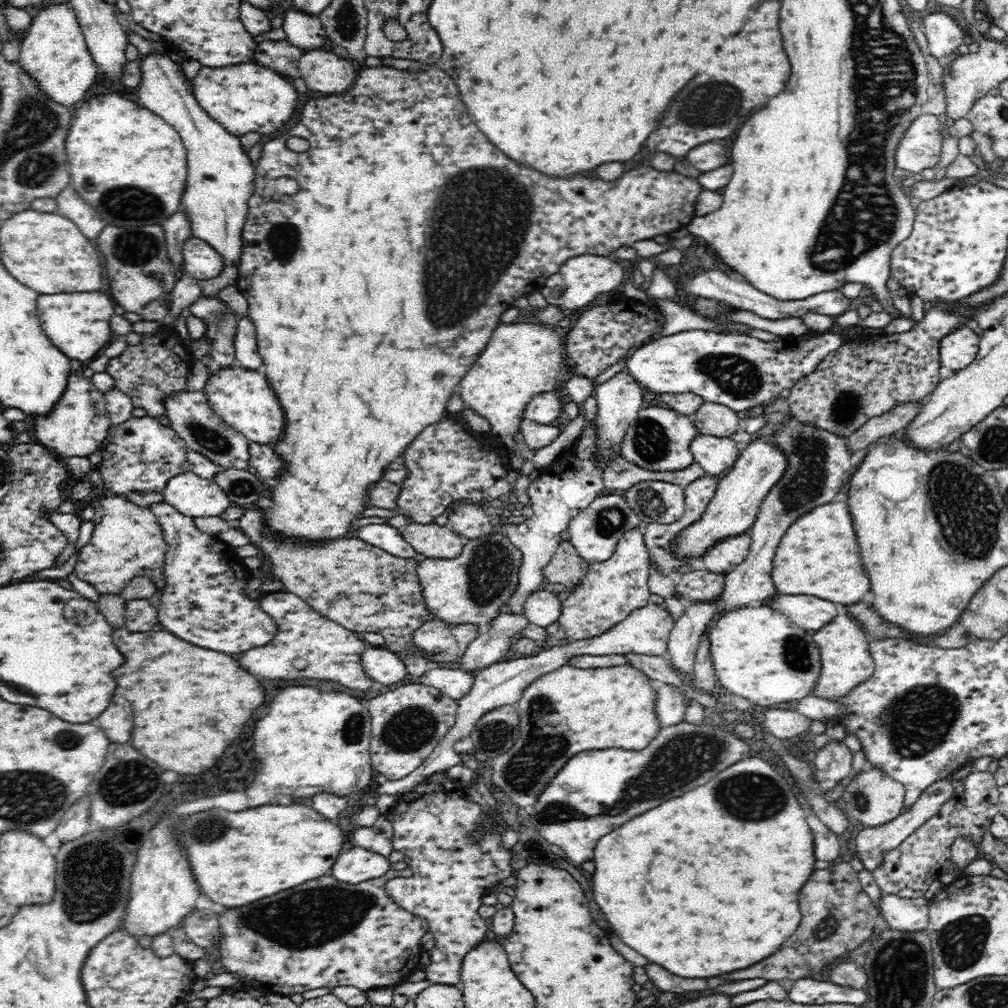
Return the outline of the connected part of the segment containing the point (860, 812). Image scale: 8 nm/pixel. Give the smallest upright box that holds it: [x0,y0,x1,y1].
[842,768,906,828]

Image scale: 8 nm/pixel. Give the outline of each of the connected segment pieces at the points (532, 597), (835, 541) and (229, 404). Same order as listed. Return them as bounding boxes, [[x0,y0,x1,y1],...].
[[524,590,562,628],[772,502,870,609],[203,365,285,446]]

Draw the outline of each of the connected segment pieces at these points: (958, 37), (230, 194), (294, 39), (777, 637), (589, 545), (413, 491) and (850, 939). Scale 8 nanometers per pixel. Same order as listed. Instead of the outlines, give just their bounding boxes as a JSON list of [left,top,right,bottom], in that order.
[[921,13,964,60],[130,53,257,268],[282,6,327,50],[709,605,822,706],[567,494,638,565],[396,419,516,524],[718,863,882,980]]

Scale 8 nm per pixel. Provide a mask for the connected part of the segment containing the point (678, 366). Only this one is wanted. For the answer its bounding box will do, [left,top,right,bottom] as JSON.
[626,330,847,412]

